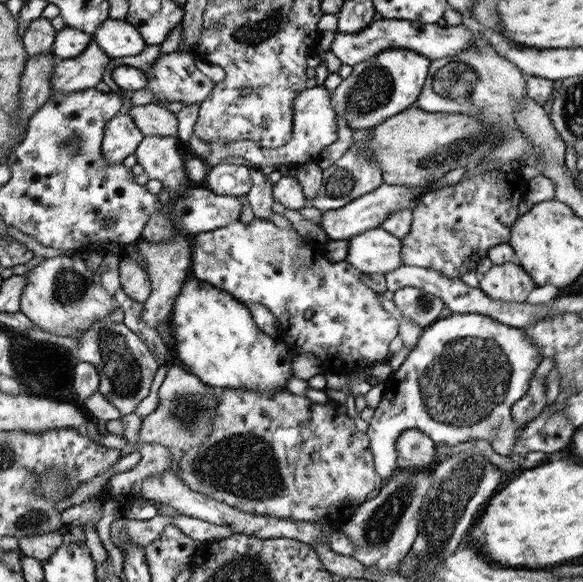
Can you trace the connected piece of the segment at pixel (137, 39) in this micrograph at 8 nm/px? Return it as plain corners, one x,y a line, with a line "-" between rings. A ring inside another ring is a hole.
109,18
93,34
93,41
112,59
132,57
147,48
138,29
126,20

